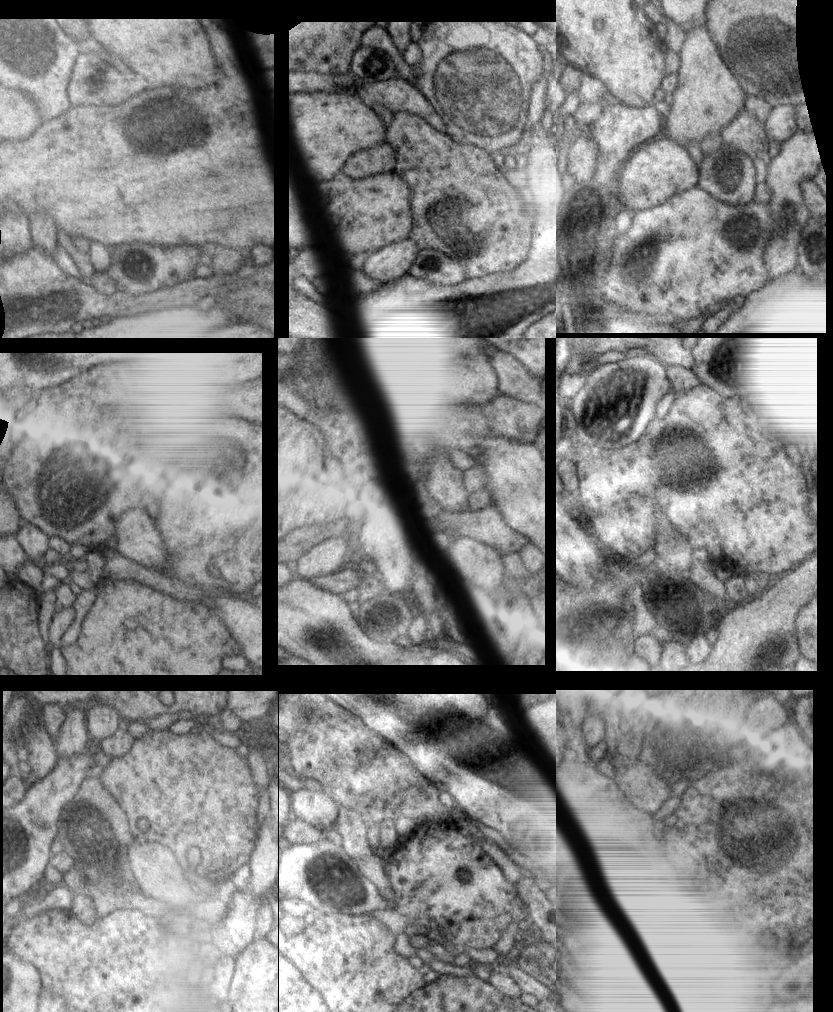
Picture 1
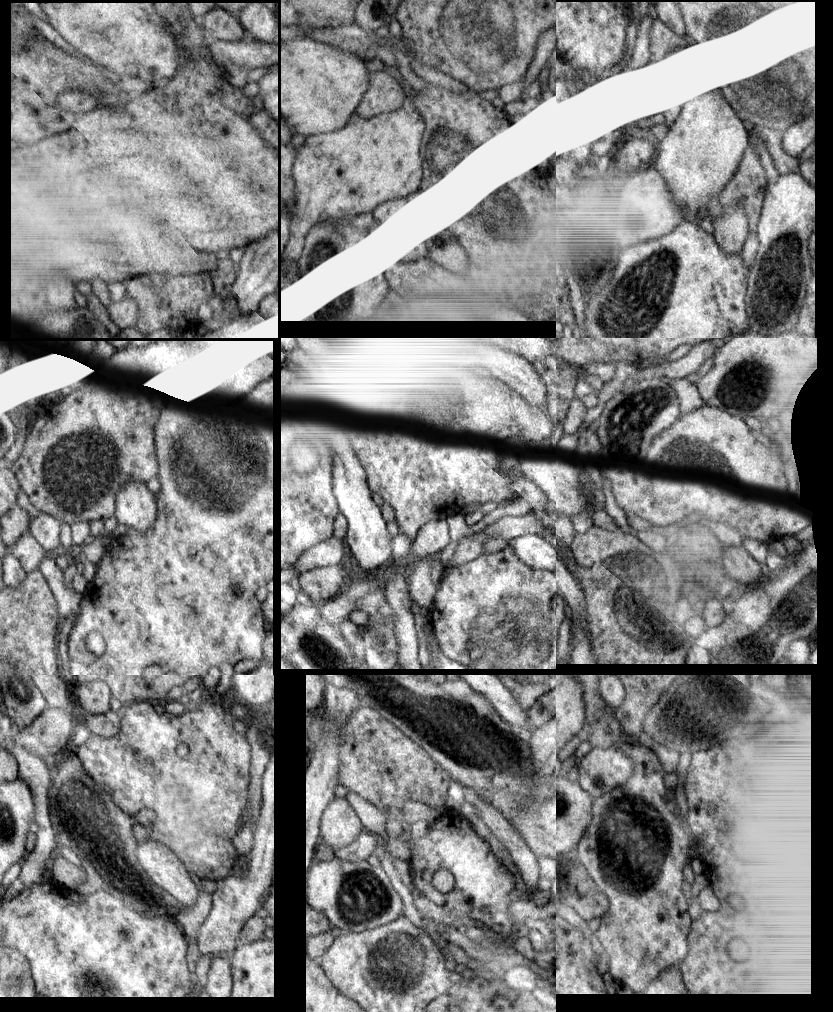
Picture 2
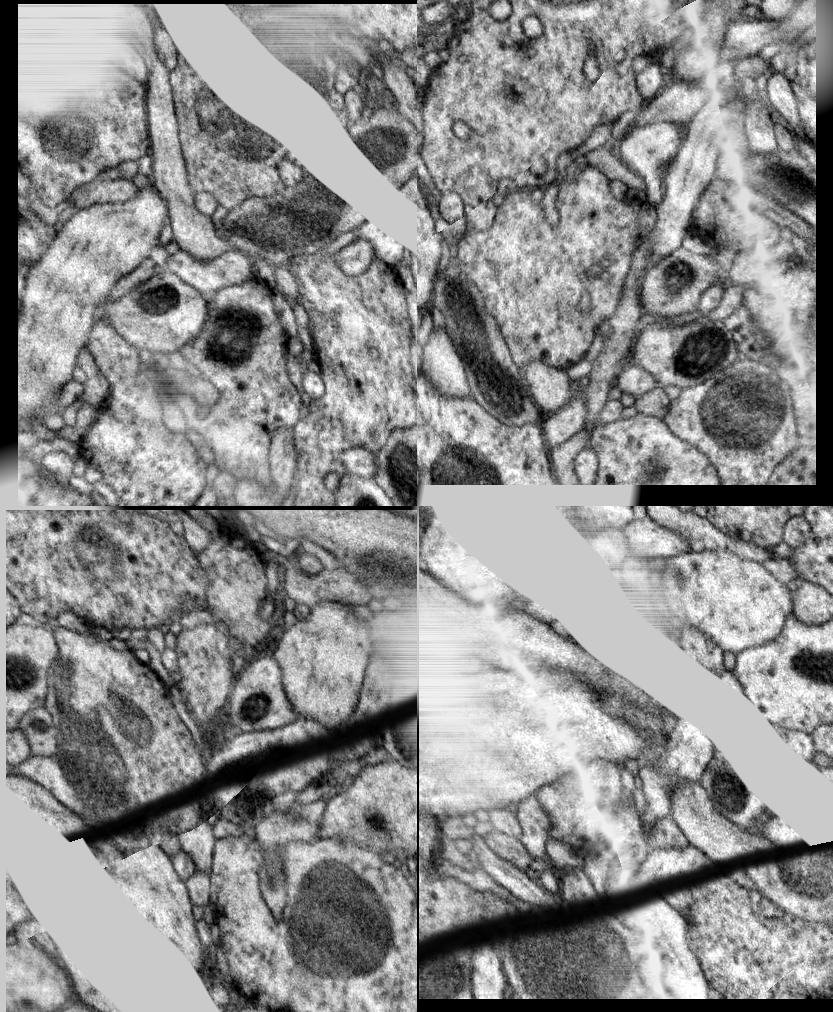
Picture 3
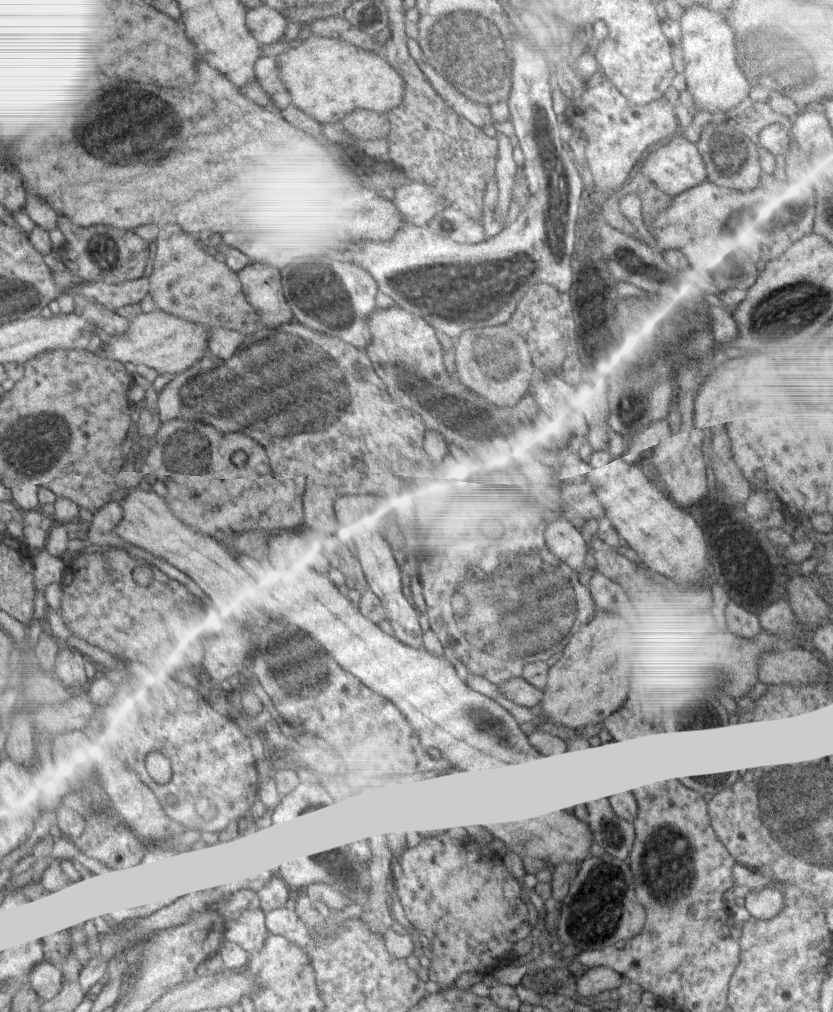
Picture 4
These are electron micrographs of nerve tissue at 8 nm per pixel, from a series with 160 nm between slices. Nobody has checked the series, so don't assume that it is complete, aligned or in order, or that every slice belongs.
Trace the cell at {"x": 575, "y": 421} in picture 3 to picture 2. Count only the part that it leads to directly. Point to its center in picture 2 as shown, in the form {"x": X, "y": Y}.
{"x": 238, "y": 899}

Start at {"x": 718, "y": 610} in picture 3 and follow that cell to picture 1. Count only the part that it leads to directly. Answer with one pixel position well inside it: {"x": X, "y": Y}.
{"x": 318, "y": 133}

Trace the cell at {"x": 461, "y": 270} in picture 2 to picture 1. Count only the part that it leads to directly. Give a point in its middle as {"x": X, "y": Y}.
{"x": 431, "y": 265}

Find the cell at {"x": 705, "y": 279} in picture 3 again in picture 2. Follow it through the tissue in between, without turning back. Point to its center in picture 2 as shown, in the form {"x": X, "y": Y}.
{"x": 340, "y": 825}

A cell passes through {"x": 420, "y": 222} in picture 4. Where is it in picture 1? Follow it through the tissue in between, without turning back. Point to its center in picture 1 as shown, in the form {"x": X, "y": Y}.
{"x": 390, "y": 263}

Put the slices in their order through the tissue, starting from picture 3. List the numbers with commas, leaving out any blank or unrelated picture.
3, 2, 1, 4

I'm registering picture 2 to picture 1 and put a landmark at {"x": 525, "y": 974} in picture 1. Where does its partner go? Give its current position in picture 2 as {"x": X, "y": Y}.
{"x": 537, "y": 972}

